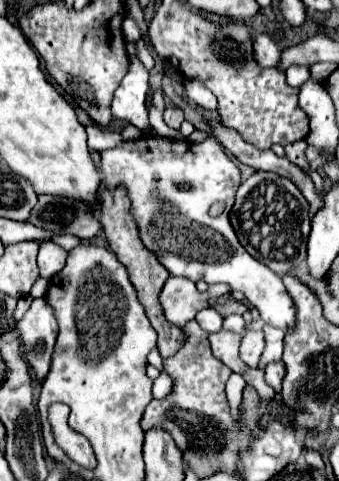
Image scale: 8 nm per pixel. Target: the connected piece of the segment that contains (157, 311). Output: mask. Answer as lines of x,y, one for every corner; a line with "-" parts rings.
102,187
100,189
100,219
102,223
102,229
106,233
106,239
108,239
108,245
110,249
116,253
116,257
122,261
122,265
128,269
128,275
130,275
130,281
132,285
136,287
136,293
138,293
138,301
144,305
146,309
146,317
150,319
152,327
156,329
158,333
158,351
162,357
170,357
174,355
180,347
182,347
182,341
180,341
180,329
174,327
172,323
168,323
164,319
164,311
160,307
160,301
158,301
158,293
160,293
160,287
166,283
166,279
170,277
170,273
166,271
164,265
160,265
160,261
156,259
156,255
152,255
152,251
148,251
142,241
140,241
140,235
138,235
138,227
136,227
136,221
132,219
130,215
130,199
128,195
124,193
122,187
116,187
116,189
106,189

